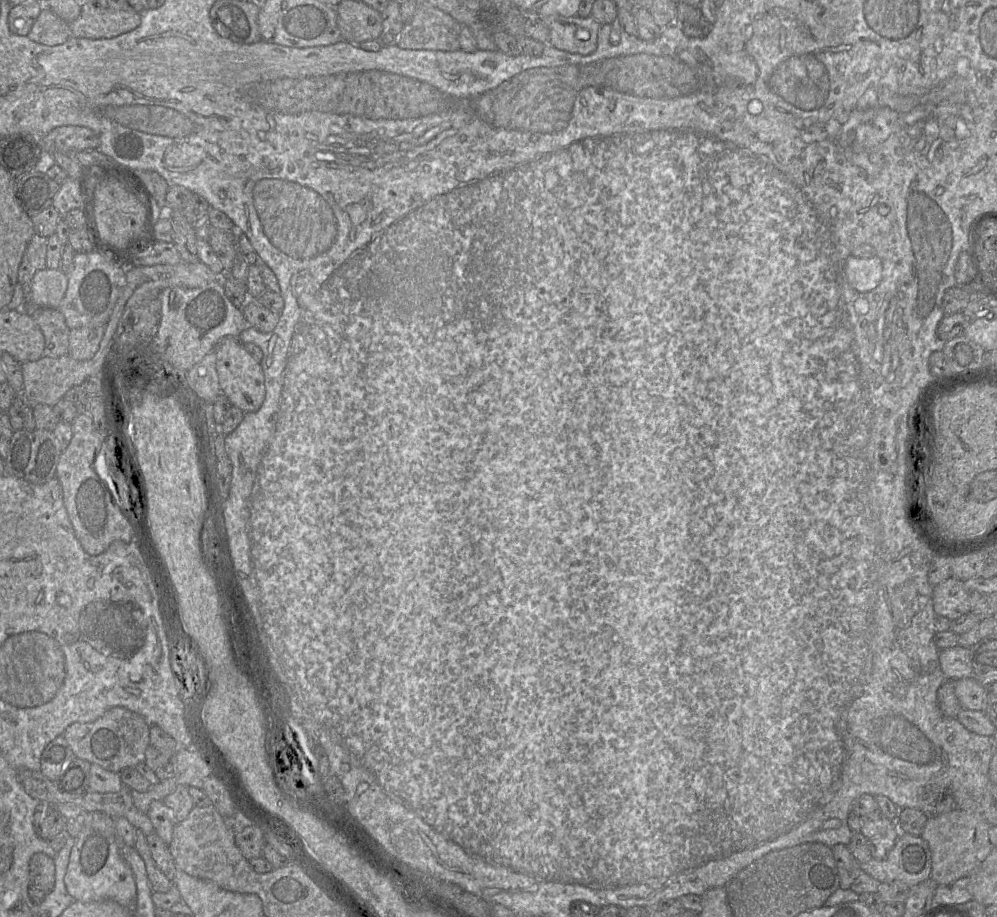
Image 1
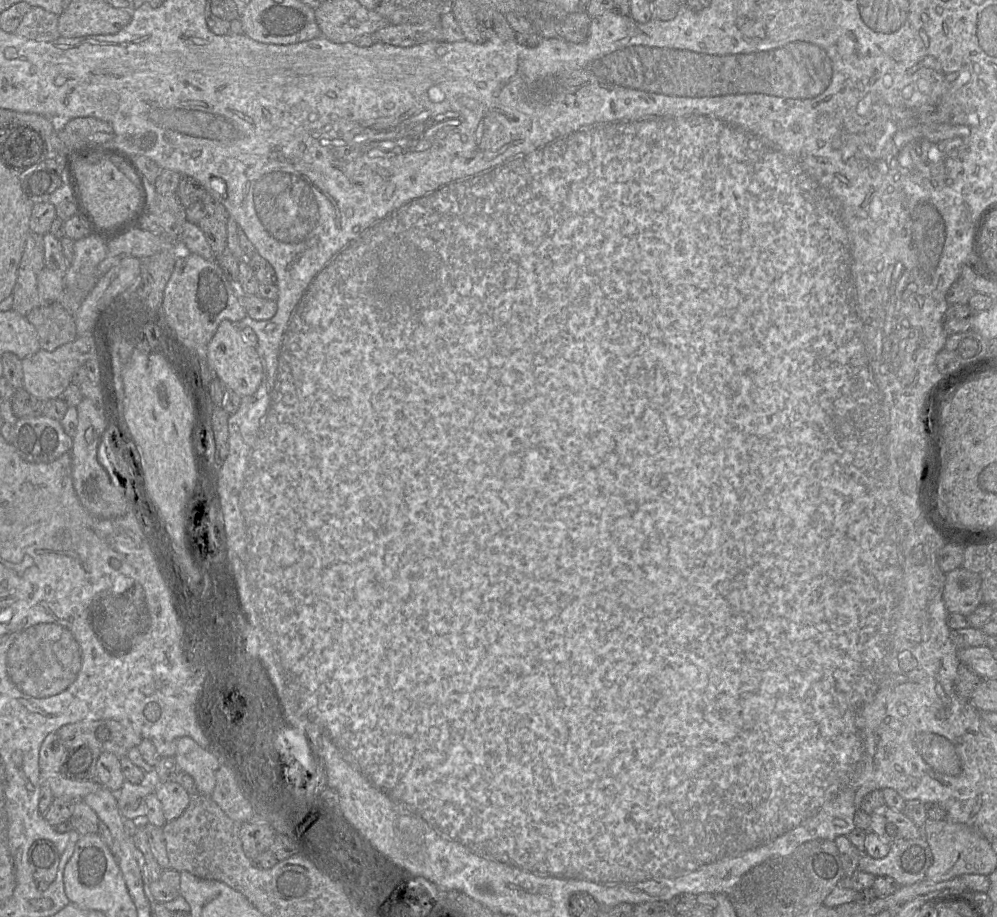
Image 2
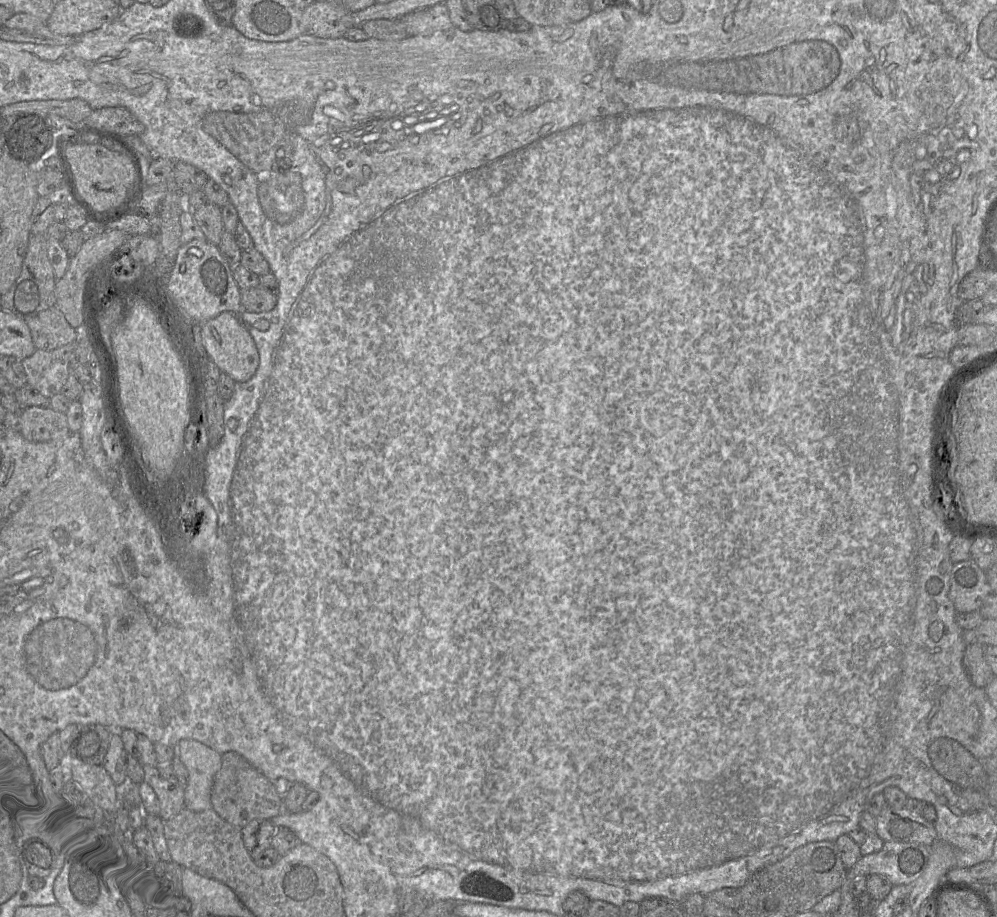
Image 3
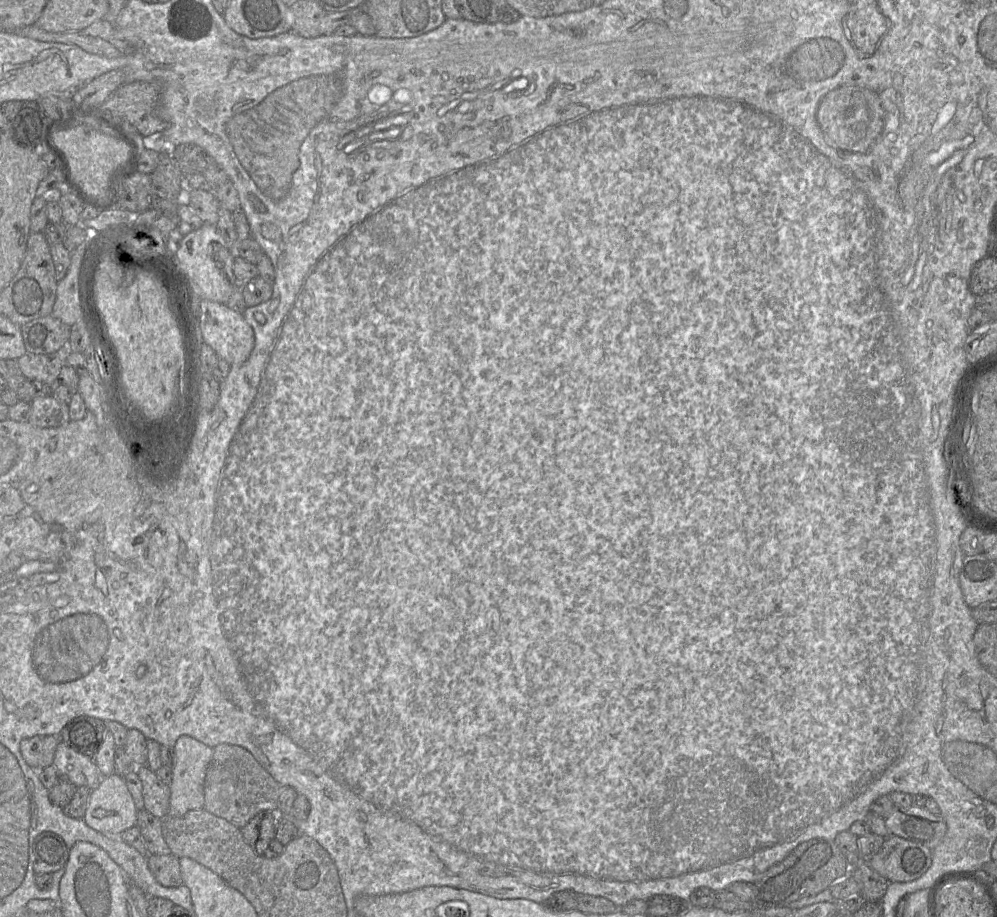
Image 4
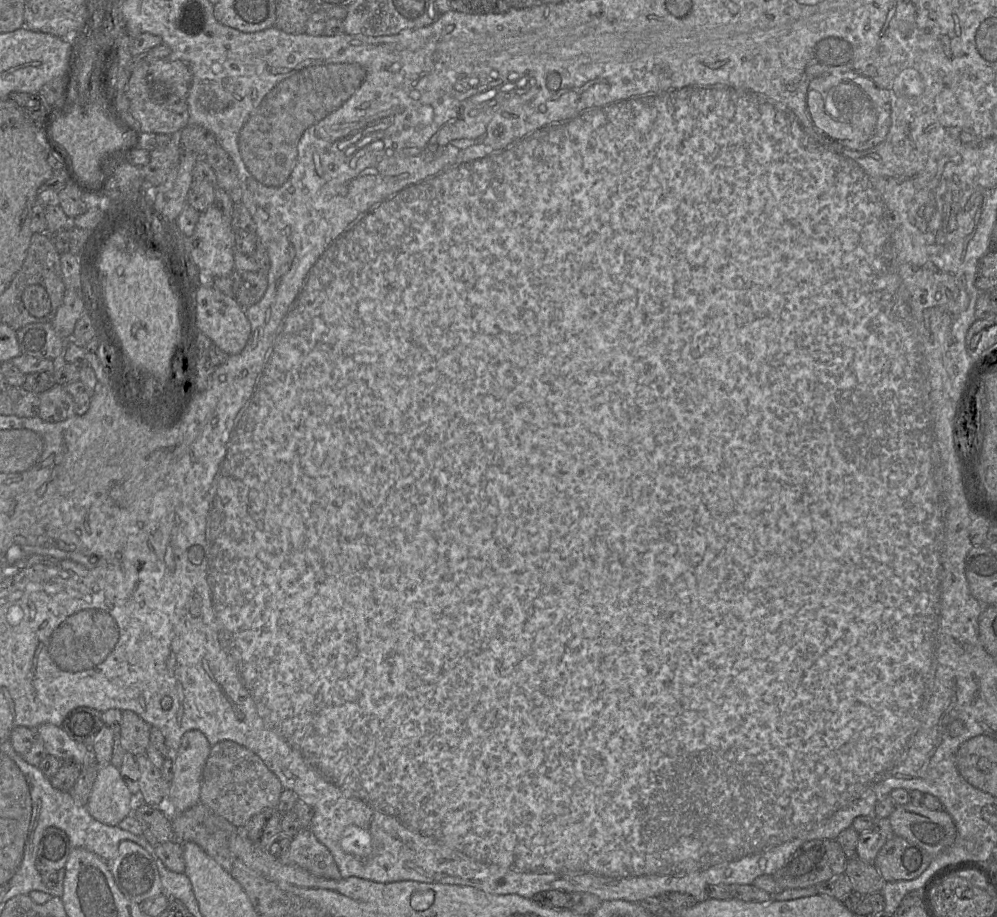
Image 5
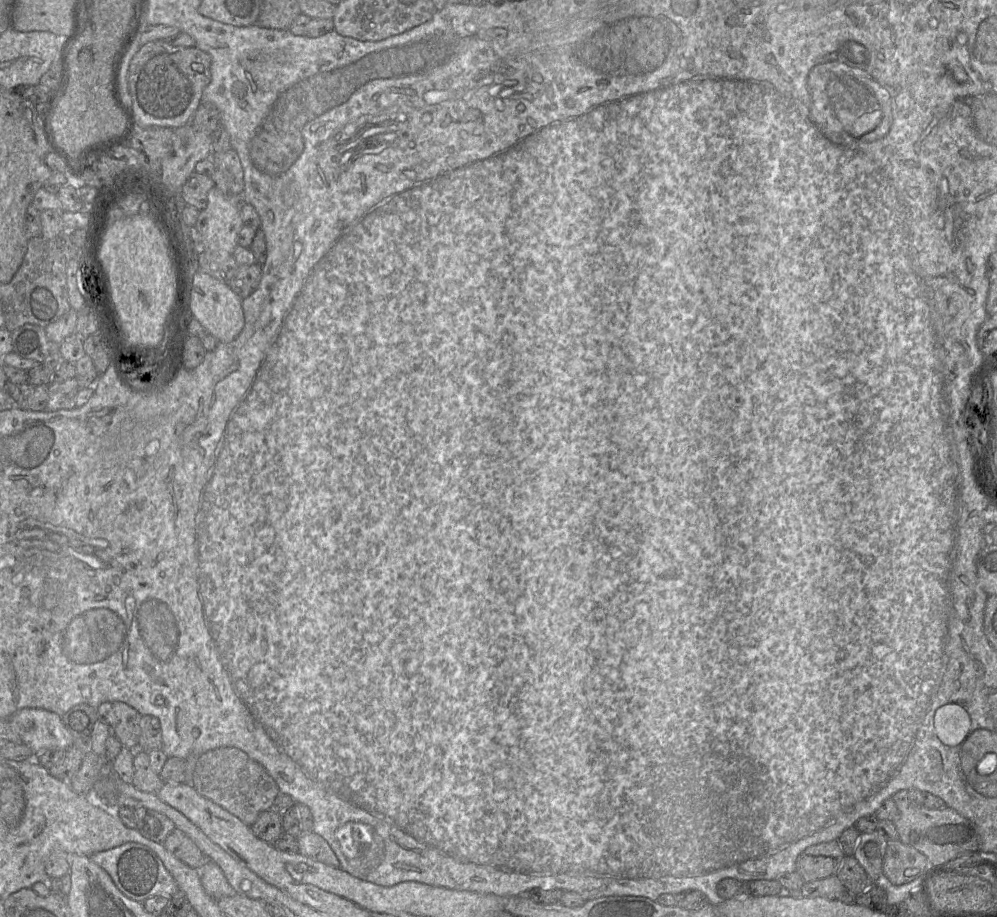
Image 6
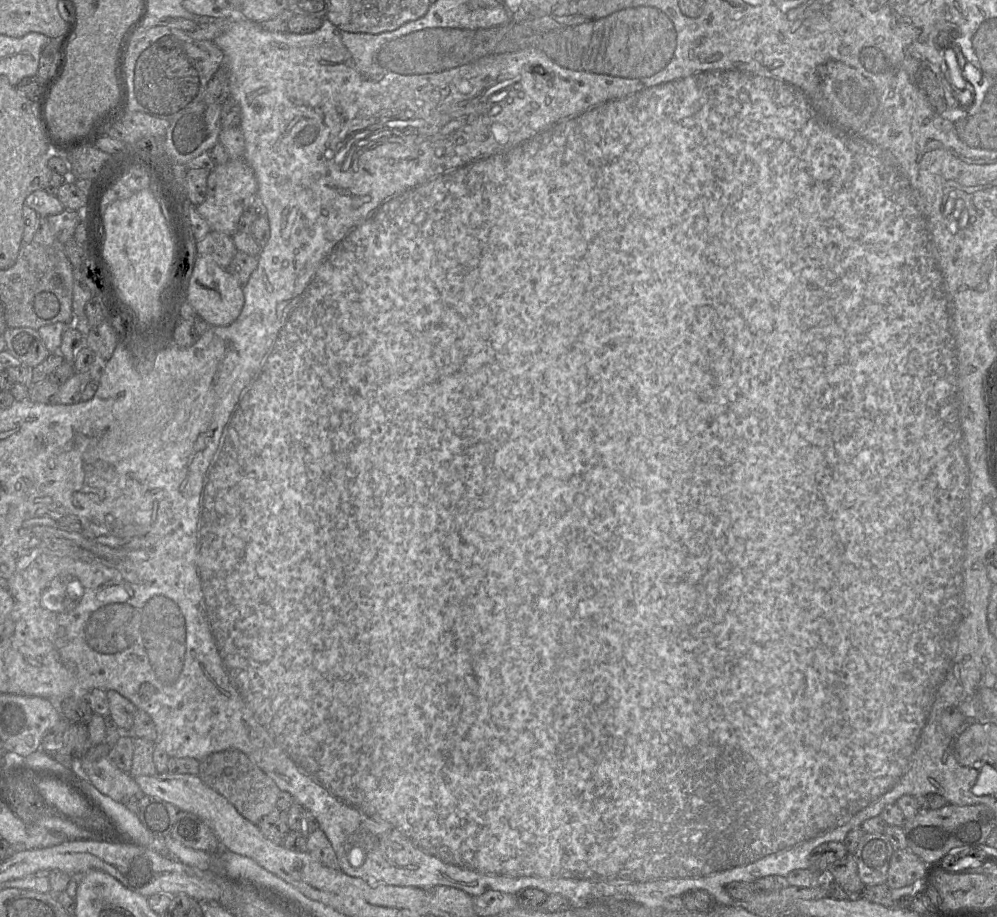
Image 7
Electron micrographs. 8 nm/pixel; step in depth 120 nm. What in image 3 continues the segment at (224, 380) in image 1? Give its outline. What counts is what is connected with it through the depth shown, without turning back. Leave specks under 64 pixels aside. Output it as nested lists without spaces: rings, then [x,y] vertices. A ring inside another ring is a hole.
[[[224,311],[201,324],[201,338],[208,357],[221,372],[229,375],[235,382],[246,382],[257,371],[259,353],[256,343],[244,322],[233,312]]]

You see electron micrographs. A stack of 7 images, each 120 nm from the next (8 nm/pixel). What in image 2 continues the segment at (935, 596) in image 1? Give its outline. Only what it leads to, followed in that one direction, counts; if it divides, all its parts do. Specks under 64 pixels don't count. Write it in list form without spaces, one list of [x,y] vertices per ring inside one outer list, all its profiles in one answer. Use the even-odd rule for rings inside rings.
[[[962,566],[946,573],[943,601],[947,611],[969,616],[981,603],[981,582],[981,576]]]

